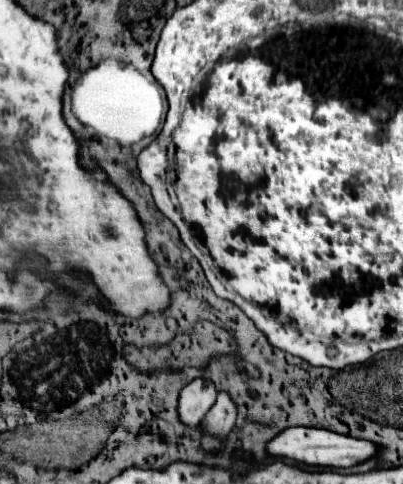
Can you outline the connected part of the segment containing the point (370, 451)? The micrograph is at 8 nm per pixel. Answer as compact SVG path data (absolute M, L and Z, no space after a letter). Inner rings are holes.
M287 428L267 444L267 454L287 458L291 462L303 462L307 466L349 468L349 466L355 466L359 462L373 458L377 454L377 446L369 440L357 440L351 436L321 430L321 428Z

